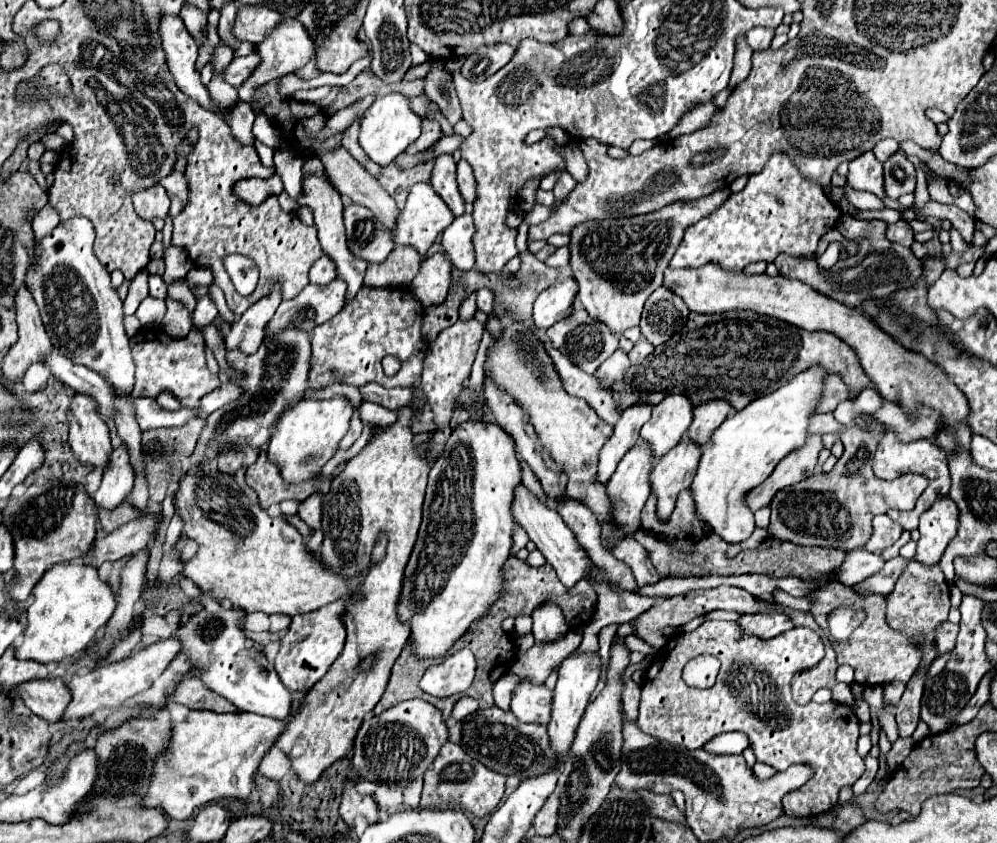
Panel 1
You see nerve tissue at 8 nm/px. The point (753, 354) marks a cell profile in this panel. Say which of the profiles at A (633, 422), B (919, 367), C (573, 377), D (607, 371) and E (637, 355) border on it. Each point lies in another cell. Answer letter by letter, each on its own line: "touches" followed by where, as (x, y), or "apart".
A: touches (633, 405)
B: touches (801, 328)
C: touches (615, 399)
D: touches (622, 378)
E: touches (645, 357)

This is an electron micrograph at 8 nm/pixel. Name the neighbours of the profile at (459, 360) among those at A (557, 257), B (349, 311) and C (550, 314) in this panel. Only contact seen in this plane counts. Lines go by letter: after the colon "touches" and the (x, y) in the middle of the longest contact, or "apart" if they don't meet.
A: apart
B: touches (422, 364)
C: apart

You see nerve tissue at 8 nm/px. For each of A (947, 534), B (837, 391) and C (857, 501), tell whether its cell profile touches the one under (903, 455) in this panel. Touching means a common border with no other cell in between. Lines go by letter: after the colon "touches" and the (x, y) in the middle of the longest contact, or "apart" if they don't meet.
A: touches (929, 508)
B: apart
C: touches (926, 486)

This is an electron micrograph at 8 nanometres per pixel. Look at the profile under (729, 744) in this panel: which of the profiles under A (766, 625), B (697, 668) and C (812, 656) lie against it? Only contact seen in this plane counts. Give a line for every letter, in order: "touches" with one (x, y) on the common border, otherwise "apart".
A: apart
B: apart
C: touches (730, 731)

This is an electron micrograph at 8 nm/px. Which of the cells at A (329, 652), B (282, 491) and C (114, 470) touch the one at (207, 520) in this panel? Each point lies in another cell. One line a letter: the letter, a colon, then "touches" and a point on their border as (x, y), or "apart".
A: touches (316, 608)
B: touches (259, 505)
C: apart

